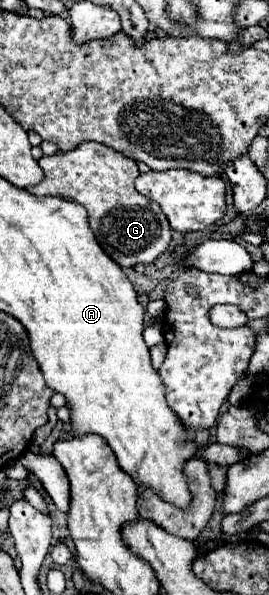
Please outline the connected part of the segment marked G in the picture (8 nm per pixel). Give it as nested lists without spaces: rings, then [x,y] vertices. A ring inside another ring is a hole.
[[[93,141],[81,143],[69,153],[43,155],[39,165],[45,179],[39,185],[31,185],[27,191],[35,195],[55,195],[75,201],[87,209],[89,227],[101,245],[101,249],[121,267],[133,267],[137,263],[151,263],[167,251],[171,241],[171,227],[159,205],[137,193],[133,181],[139,175],[137,163],[107,145]]]

